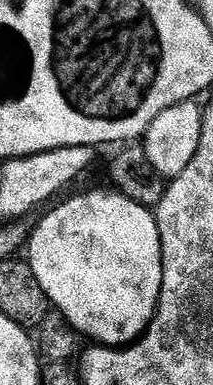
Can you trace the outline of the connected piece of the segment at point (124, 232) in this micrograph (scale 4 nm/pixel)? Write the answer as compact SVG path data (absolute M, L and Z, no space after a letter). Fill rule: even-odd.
M106 189L87 190L72 198L64 197L60 206L52 205L48 214L34 223L25 258L52 307L67 317L74 330L84 339L91 338L87 340L92 343L118 348L130 346L147 333L161 296L163 257L154 213L114 189Z

